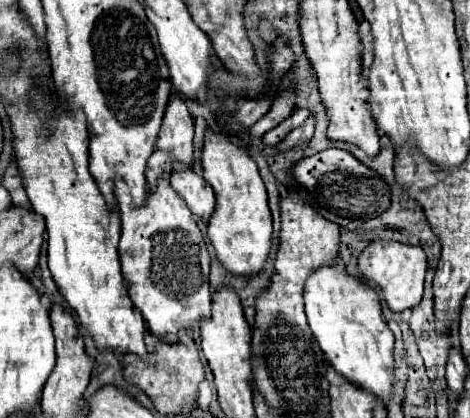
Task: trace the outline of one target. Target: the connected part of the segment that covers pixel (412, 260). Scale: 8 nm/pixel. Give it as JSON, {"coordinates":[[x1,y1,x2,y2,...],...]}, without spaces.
{"coordinates":[[381,237,381,239,371,241,365,247,365,251,361,253,359,271,369,283,373,283,381,289,389,309,399,313,399,311,415,307,421,301,423,279,425,279,425,271,427,271,427,257,419,245,407,245,407,243,399,243,399,241]]}

